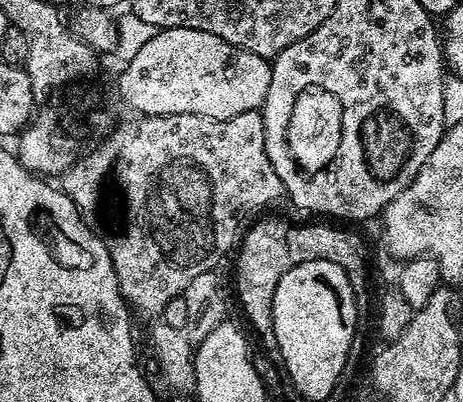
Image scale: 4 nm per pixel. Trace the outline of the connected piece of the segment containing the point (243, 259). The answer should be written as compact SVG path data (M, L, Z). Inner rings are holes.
M270 214L257 218L245 231L240 239L235 257L235 290L244 314L259 336L261 346L269 363L273 364L279 377L287 375L284 361L279 357L281 350L277 345L276 333L273 330L272 302L273 293L277 284L292 262L289 260L289 251L286 246L286 237L290 221Z

